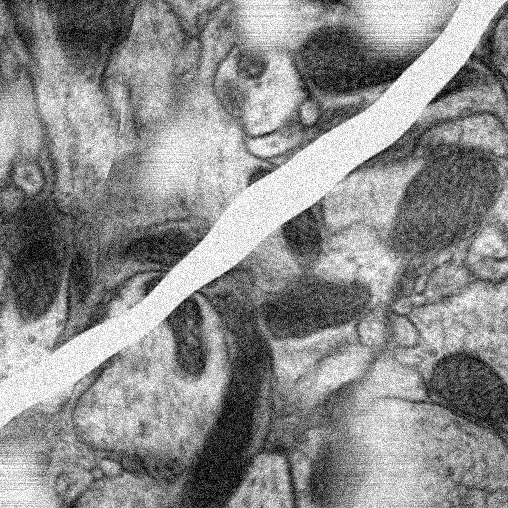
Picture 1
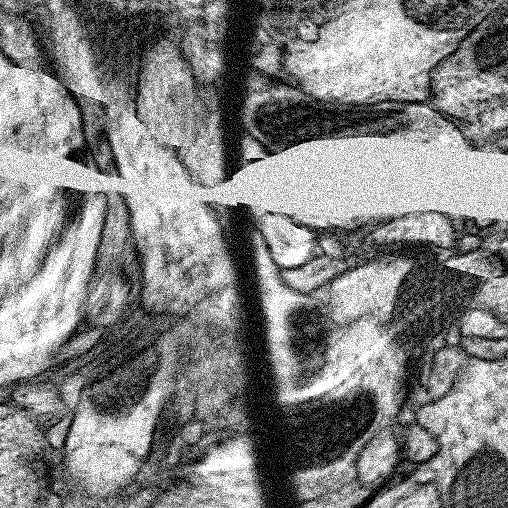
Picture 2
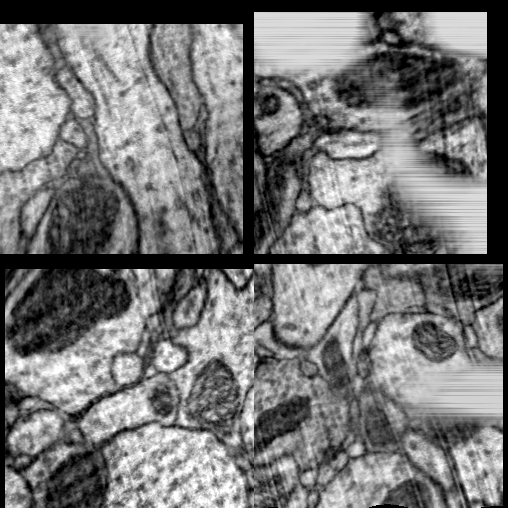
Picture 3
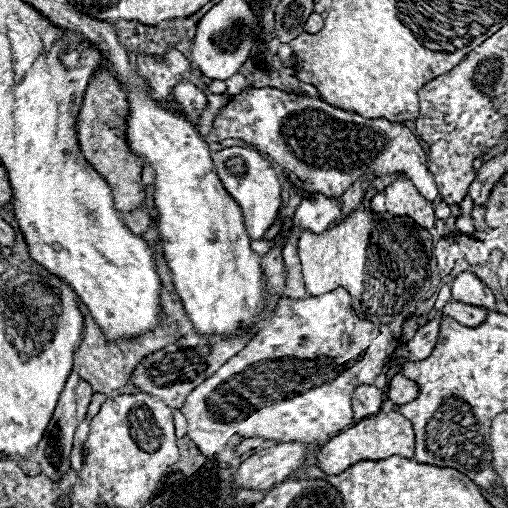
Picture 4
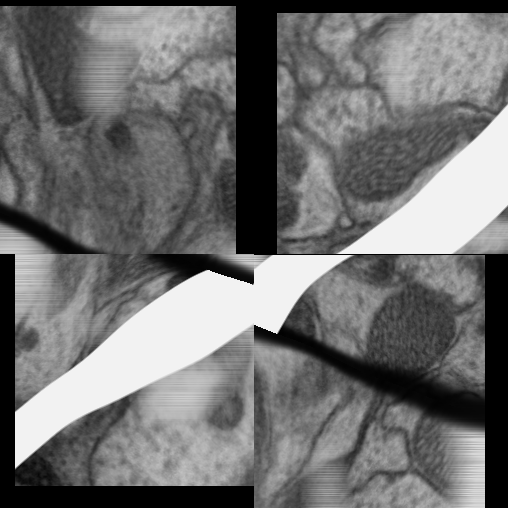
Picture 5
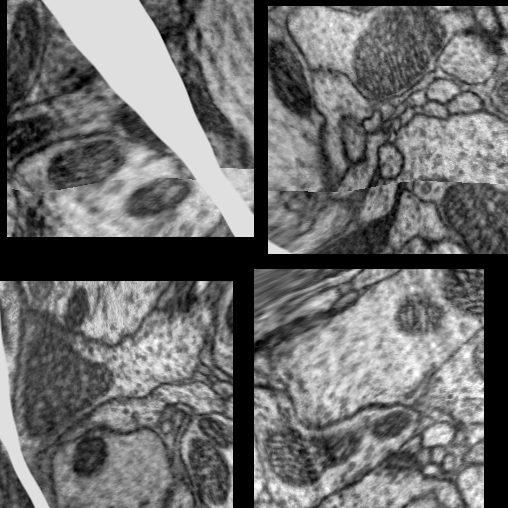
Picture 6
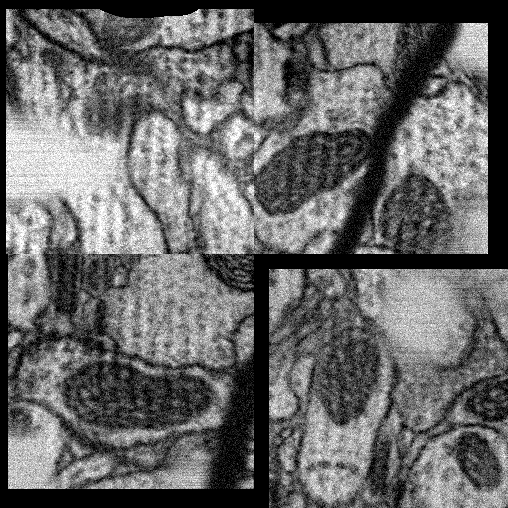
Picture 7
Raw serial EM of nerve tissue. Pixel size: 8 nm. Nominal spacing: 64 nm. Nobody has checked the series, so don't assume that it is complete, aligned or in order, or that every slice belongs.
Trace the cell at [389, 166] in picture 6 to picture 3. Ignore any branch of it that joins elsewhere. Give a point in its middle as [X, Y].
[169, 357]

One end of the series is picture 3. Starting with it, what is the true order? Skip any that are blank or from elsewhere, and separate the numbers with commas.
3, 4, 7, 2, 1, 5, 6

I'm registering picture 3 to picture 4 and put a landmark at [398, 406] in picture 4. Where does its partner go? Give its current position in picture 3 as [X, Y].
[160, 374]

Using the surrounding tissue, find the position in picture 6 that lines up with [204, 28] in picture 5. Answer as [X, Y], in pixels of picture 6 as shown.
[166, 363]

